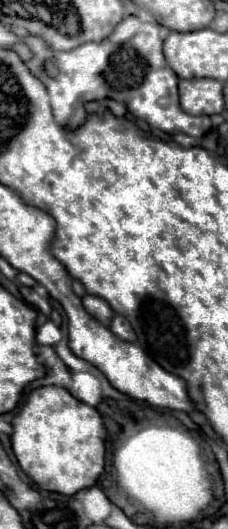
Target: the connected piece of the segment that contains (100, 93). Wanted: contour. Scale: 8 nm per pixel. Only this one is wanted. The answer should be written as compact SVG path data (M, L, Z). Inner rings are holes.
M127 16L107 40L111 40L119 48L105 48L105 40L103 40L103 42L81 44L69 52L51 54L41 38L37 36L23 38L23 44L33 52L33 58L25 62L25 66L29 68L31 74L35 74L45 84L51 96L53 116L59 126L67 130L77 130L87 120L85 102L111 98L125 104L135 120L143 120L149 126L165 130L169 134L183 132L189 136L203 136L211 130L209 116L189 116L179 106L179 98L177 98L179 78L165 62L163 40L159 36L159 24L147 24L135 16ZM43 56L55 58L59 66L57 78L49 78L43 74ZM131 70L133 70L133 76L131 76Z

